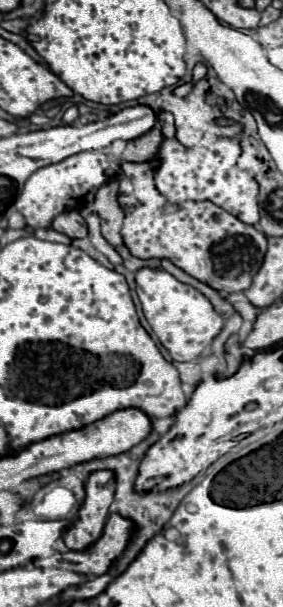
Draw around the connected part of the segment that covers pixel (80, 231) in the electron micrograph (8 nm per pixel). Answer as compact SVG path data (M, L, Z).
M65 212L65 214L58 215L55 220L53 220L52 228L58 232L63 232L69 238L78 239L87 238L87 224L85 226L85 214L73 214L73 212Z

